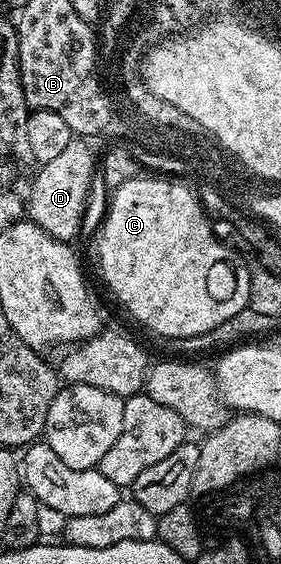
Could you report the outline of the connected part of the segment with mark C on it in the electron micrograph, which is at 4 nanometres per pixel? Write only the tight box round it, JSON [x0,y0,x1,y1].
[97,175,249,337]

